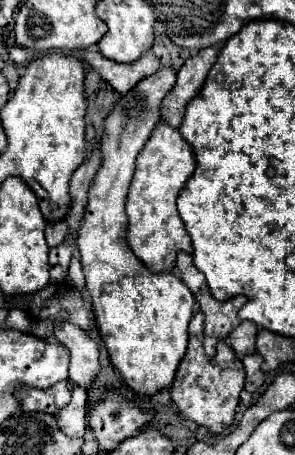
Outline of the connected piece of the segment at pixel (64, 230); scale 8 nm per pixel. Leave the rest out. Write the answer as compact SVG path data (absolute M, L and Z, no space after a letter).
M65 221L48 223L45 229L45 238L50 248L61 244L68 233L68 226Z

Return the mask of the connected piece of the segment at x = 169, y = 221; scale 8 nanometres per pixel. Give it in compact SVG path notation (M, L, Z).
M160 122L144 150L136 160L136 172L130 184L126 214L128 214L128 244L132 252L152 272L166 272L176 266L176 254L180 250L192 254L190 234L176 210L176 198L194 174L196 160L190 144L184 140L178 128Z

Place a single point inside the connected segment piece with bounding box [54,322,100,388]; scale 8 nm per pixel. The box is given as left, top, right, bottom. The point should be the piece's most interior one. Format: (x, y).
(84, 365)

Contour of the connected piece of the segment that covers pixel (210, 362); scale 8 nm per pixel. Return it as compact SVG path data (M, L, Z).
M198 310L190 322L190 340L188 350L176 370L176 378L170 386L172 400L176 402L178 410L194 420L200 426L206 426L210 432L218 434L226 426L232 424L234 412L240 400L240 390L244 388L244 366L236 352L226 346L226 342L220 342L216 346L216 356L208 358L202 348L202 312Z

